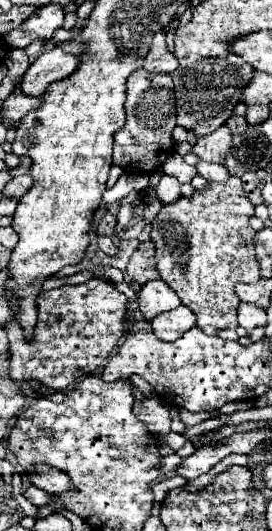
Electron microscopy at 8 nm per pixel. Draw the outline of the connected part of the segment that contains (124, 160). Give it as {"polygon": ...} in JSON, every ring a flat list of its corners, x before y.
{"polygon":[[138,69,128,77,126,95,126,125,114,137,114,163,124,169,152,173,160,169,160,161,164,161,174,149,172,129,176,127,176,101,172,77]]}

